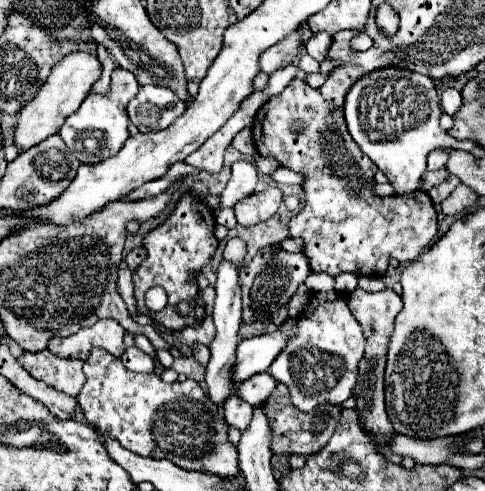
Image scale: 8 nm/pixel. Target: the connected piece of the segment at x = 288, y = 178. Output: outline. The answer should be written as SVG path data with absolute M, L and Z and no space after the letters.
M279 168L271 174L271 178L277 182L277 184L303 184L303 176L297 174L297 172L291 172L289 168Z

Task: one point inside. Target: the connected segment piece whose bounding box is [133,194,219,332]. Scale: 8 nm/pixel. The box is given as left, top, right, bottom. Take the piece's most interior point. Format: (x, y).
(177, 251)

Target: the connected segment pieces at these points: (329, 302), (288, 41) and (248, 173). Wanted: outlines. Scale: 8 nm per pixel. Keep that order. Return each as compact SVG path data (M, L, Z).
M325 292L313 296L311 304L305 308L305 316L303 314L299 316L297 336L275 358L269 370L277 382L283 382L289 388L291 404L295 404L295 408L299 408L301 412L311 412L319 404L341 404L353 394L353 386L357 382L357 364L363 358L363 350L365 350L365 340L361 326L347 308L345 298L337 292Z
M303 30L299 32L291 32L291 36L285 36L283 42L267 48L263 54L261 54L261 70L267 72L267 74L273 74L275 70L287 66L287 64L293 64L299 56L299 50L303 46Z
M239 160L231 166L231 170L233 170L231 180L221 192L221 206L227 206L227 208L237 204L241 198L249 196L257 184L257 168L253 162Z

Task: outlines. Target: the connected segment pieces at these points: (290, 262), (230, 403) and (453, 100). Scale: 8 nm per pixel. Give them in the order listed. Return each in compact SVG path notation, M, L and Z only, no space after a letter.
M279 248L273 254L273 260L261 270L261 274L257 274L257 278L253 280L253 286L251 286L251 310L255 314L255 320L259 320L259 322L271 320L281 308L287 306L291 296L297 292L299 284L303 284L309 274L311 274L311 268L309 268L307 256L303 256L303 252L291 254L291 252Z
M235 394L223 404L223 410L225 410L227 424L237 428L239 432L243 432L249 426L251 416L253 416L253 408L247 402L243 402L241 398L237 398Z
M445 88L443 94L441 94L441 106L443 106L443 110L449 116L453 116L459 110L459 106L461 106L461 94L459 94L459 90Z

